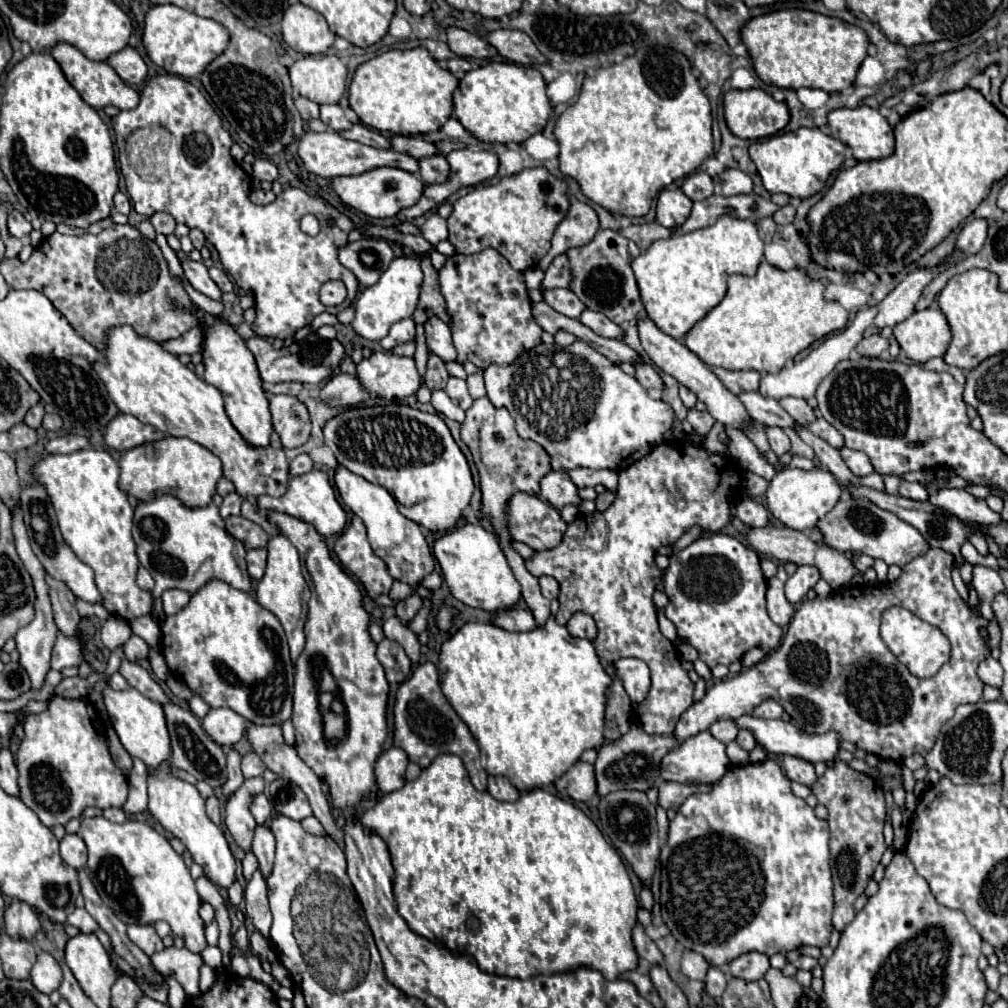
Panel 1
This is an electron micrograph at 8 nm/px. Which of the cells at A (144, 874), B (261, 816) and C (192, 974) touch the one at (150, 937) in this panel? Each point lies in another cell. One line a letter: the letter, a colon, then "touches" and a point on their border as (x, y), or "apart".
A: touches (140, 923)
B: apart
C: touches (156, 951)

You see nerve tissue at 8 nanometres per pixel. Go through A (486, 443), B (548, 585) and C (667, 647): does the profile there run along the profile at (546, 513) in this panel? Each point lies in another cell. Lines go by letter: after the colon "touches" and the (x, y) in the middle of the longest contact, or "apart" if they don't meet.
A: touches (508, 509)
B: apart
C: touches (556, 545)

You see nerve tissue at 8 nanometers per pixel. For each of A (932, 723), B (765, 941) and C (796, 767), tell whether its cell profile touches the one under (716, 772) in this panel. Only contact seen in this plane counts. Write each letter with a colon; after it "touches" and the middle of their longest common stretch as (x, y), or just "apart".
A: touches (692, 735)
B: touches (722, 777)
C: apart

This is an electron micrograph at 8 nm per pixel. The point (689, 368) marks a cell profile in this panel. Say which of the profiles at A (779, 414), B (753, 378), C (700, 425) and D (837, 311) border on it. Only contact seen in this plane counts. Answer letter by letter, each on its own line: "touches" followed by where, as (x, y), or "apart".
A: touches (745, 408)
B: touches (723, 383)
C: touches (710, 415)
D: touches (696, 355)

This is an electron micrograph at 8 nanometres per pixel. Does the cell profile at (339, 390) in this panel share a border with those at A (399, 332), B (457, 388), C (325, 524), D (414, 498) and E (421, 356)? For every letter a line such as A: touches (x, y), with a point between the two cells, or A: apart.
A: apart
B: apart
C: apart
D: touches (353, 406)
E: apart

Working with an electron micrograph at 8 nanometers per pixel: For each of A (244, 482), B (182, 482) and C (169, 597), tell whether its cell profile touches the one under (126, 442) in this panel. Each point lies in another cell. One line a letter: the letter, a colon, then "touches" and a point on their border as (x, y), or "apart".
A: touches (143, 422)
B: touches (142, 443)
C: apart

